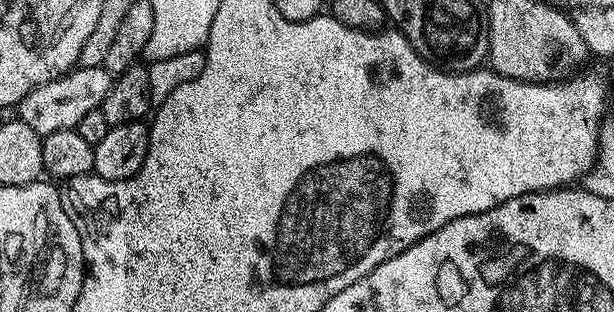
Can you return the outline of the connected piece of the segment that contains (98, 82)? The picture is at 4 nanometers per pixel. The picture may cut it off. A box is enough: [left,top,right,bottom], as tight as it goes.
[16,67,111,137]

